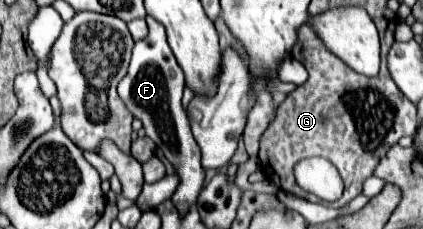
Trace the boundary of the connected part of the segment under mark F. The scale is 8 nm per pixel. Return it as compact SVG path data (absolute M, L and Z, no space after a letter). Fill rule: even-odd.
M146 16L146 24L148 24L148 34L146 38L134 42L130 68L128 74L118 84L118 94L126 104L126 108L132 112L132 116L142 122L146 136L154 144L160 144L164 156L172 162L176 174L180 176L180 186L174 192L172 202L180 212L186 212L200 194L204 182L204 168L200 168L198 144L190 132L190 122L182 106L184 72L178 66L174 54L170 52L162 24L158 24L158 20L154 20L152 16Z

